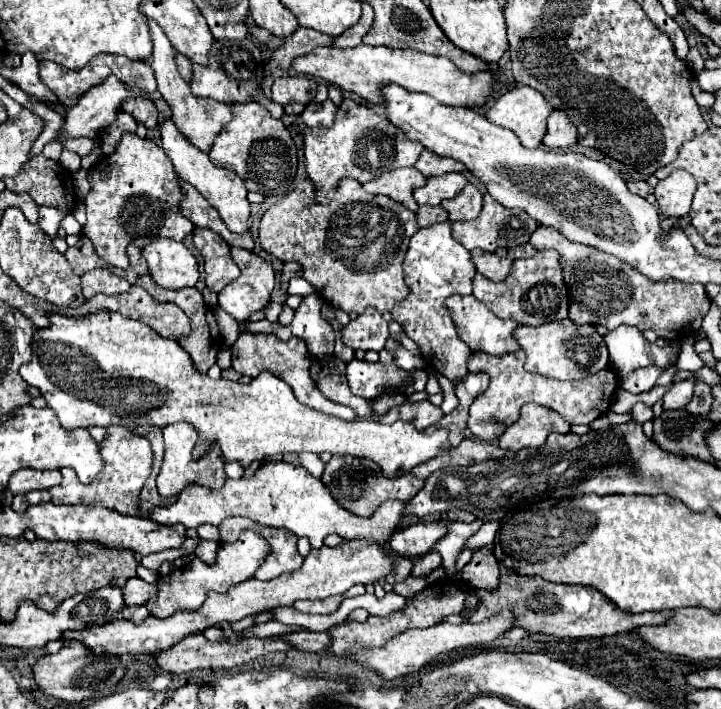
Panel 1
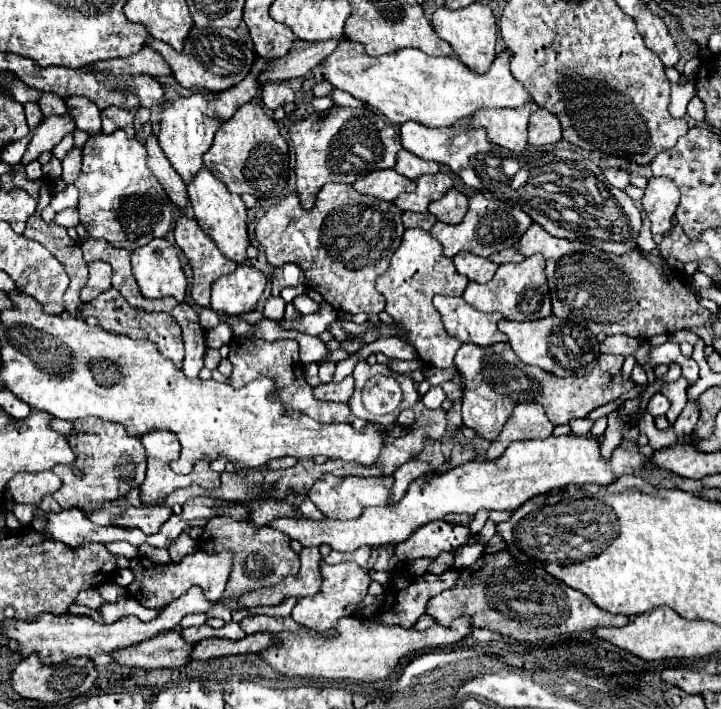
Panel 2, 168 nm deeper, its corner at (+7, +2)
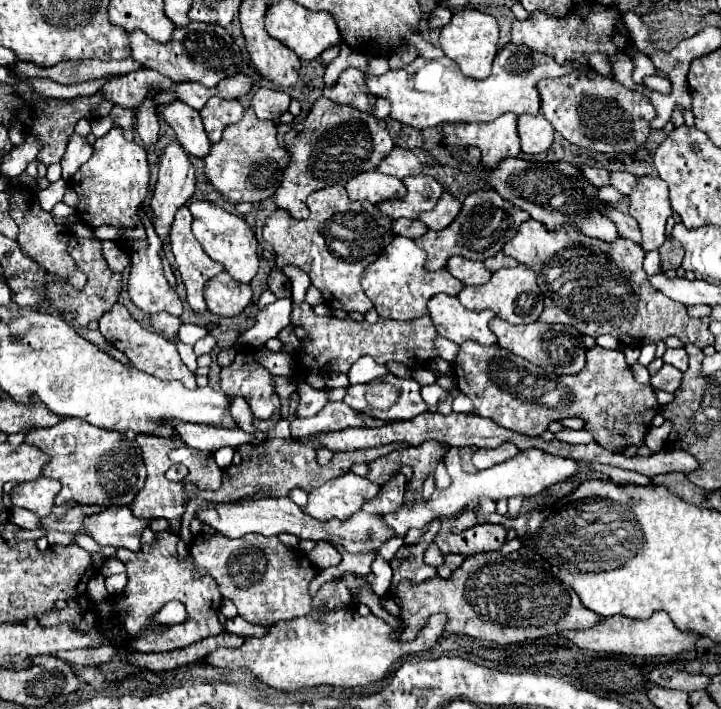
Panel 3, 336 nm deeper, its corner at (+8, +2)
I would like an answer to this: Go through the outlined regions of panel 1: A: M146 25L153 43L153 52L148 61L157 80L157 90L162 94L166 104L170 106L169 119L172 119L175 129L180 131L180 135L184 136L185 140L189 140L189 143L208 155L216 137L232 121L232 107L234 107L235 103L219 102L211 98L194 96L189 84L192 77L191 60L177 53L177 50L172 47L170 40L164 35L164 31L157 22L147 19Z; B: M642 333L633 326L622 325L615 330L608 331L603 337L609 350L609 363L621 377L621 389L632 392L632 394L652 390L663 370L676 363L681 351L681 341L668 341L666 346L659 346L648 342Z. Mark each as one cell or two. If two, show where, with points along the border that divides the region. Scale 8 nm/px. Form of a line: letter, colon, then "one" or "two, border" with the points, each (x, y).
A: two, border (176, 52), (174, 54), (174, 61), (178, 73), (189, 82)
B: two, border (663, 369), (656, 366), (642, 366), (621, 377)

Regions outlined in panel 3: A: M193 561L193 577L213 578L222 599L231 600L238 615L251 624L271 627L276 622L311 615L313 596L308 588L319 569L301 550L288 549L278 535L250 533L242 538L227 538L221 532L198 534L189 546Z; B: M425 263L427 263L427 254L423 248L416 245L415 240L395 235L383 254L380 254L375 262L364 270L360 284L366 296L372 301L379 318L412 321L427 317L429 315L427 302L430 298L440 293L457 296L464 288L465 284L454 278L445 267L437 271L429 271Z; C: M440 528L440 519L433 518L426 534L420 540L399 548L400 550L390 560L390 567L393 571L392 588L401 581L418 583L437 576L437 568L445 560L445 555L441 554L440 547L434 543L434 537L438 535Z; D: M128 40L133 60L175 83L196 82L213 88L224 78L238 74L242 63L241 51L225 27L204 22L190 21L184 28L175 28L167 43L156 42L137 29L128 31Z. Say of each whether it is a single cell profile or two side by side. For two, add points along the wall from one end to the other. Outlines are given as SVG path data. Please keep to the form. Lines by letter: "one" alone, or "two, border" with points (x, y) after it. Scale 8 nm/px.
A: one
B: one
C: two, border (433, 542), (423, 553), (423, 559), (436, 568)
D: one

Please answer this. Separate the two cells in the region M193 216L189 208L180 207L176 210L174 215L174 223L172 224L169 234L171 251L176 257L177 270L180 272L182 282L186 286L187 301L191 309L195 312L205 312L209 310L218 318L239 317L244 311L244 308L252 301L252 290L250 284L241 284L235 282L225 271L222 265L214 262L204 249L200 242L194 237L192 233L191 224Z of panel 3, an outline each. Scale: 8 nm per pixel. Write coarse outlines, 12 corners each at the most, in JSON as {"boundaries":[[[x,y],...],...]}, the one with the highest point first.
{"boundaries":[[[180,207],[169,234],[177,270],[195,312],[205,312],[204,287],[224,271],[192,233]],[[225,271],[204,287],[207,310],[239,317],[252,301],[250,284]]]}

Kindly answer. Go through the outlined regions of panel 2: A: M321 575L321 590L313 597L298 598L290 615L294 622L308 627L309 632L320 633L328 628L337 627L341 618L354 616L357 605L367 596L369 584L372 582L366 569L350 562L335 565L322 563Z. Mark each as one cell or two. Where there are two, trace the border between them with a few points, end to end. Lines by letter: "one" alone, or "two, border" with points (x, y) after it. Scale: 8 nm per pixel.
A: one

